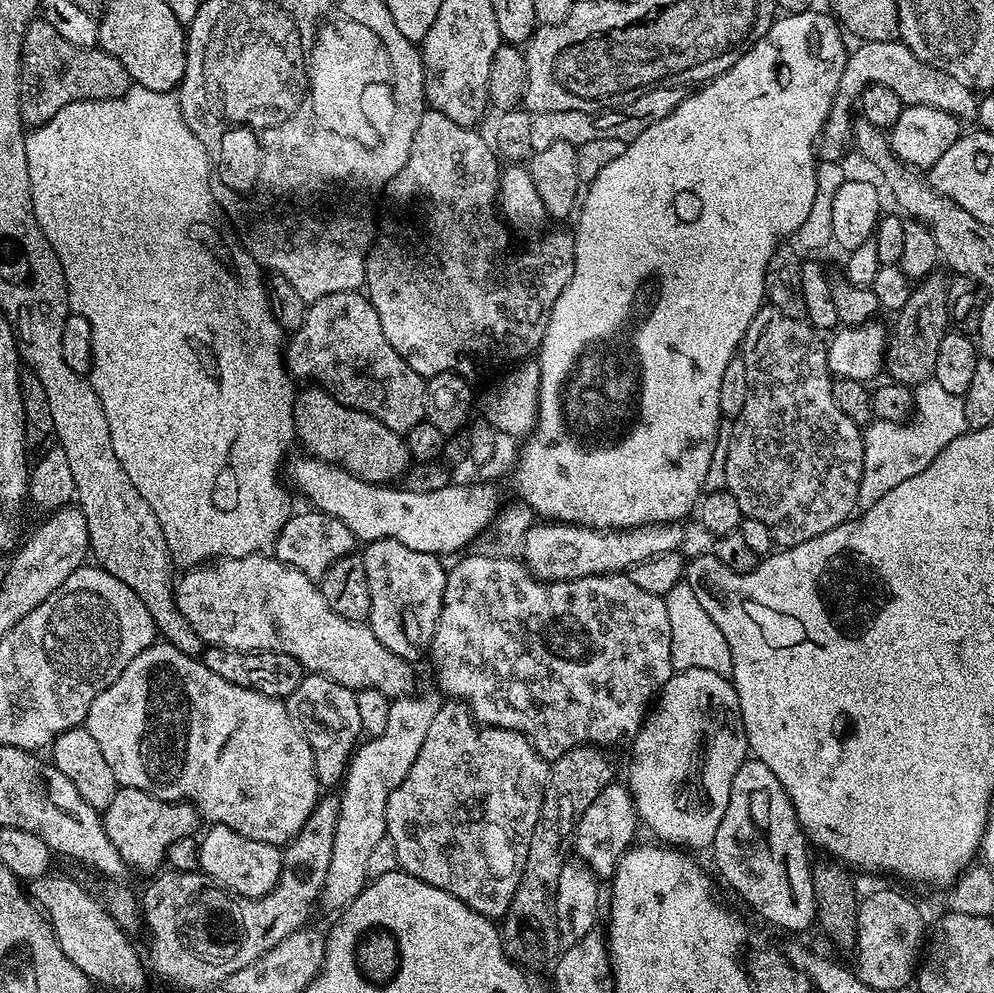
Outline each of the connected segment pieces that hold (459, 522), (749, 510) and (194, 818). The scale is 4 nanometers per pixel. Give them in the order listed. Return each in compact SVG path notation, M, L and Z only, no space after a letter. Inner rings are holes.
M304 454L301 457L292 464L292 480L297 490L312 503L309 505L315 511L342 521L360 542L397 540L402 542L402 546L410 546L410 550L443 557L444 552L464 550L459 548L466 547L498 515L496 494L488 482L476 484L473 488L463 488L452 482L442 490L430 490L430 494L414 494L403 486L371 484L315 456Z
M765 306L758 310L754 322L744 335L742 345L742 359L746 366L746 406L742 406L742 414L738 414L732 424L733 437L730 438L729 454L726 459L725 489L734 494L734 502L744 511L745 517L750 521L757 520L762 527L777 540L781 549L793 548L802 542L810 542L818 538L818 534L826 534L826 530L834 530L834 526L843 524L857 511L860 498L860 479L864 469L864 437L861 425L855 424L835 405L835 395L831 393L834 377L828 371L828 350L825 341L819 340L817 329L803 320L788 318L778 309Z
M117 787L114 798L102 810L106 838L114 842L129 869L155 873L168 859L170 846L178 838L196 836L202 817L195 806L178 800L160 800L142 790Z

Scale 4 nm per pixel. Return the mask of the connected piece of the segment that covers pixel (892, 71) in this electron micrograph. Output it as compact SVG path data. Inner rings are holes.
M899 39L886 42L866 40L855 46L856 49L853 47L849 51L848 61L842 70L842 78L836 91L836 100L832 103L832 110L828 121L824 123L822 139L818 144L819 155L824 160L840 162L845 159L843 156L848 150L850 152L850 145L853 143L854 109L862 90L866 90L871 84L890 86L890 90L894 90L894 94L898 94L898 98L902 98L906 106L934 106L938 110L946 110L946 114L955 116L961 122L976 120L977 93L962 86L962 82L957 82L955 78L950 78L950 74L922 62L922 58L915 56Z

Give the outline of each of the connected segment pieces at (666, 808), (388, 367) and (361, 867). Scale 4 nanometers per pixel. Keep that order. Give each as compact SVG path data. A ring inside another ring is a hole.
M695 668L694 670L682 670L681 672L673 671L670 679L661 688L660 695L654 701L654 707L649 711L643 726L640 727L631 744L632 761L628 764L626 783L636 803L636 815L642 821L643 827L645 824L656 835L653 837L657 841L668 846L679 846L684 850L692 850L688 848L711 849L714 834L718 834L718 826L722 822L722 818L726 814L726 806L730 802L730 786L734 782L734 774L738 774L738 770L750 756L746 730L742 722L742 710L738 706L738 694L736 693L736 687L732 685L731 679L727 676L714 674L714 670L698 670Z
M363 291L326 294L326 298L311 301L307 305L302 326L298 326L298 330L287 337L284 363L297 381L315 382L338 402L370 414L395 432L406 434L427 417L428 385L425 377L419 376L400 357L398 350L386 342L386 334L382 334L382 322L378 322L378 310L374 310Z
M436 690L424 692L421 696L413 694L393 699L390 719L383 734L365 739L353 752L342 781L344 793L338 796L340 814L334 830L334 854L330 854L326 882L320 892L321 905L343 910L369 883L370 854L378 842L386 839L386 802L390 802L390 794L394 794L402 778L410 774L410 766L414 766L422 742L426 742L426 734L441 703L441 693Z

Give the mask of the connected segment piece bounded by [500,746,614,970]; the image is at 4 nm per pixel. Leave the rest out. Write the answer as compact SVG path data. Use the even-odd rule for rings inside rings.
M596 746L571 748L551 765L546 794L542 798L542 810L534 826L534 838L530 842L530 854L526 858L518 890L507 914L502 917L500 928L504 953L521 969L540 968L548 963L551 965L557 959L561 947L556 925L558 874L562 874L562 866L570 859L567 854L570 852L569 841L573 839L581 814L586 806L590 806L590 802L594 802L594 798L598 798L598 794L602 794L607 784L613 783L612 764L604 752L607 751Z

